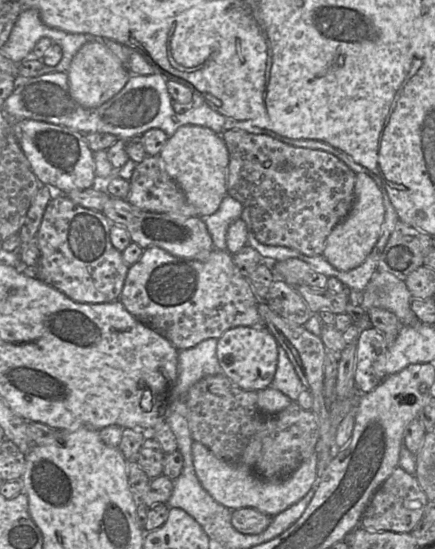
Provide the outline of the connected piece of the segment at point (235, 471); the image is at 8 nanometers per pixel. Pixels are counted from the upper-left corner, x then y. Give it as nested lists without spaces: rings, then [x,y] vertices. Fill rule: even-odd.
[[[253,435],[236,462],[217,458],[200,442],[193,442],[192,456],[196,476],[202,487],[219,504],[236,510],[250,507],[271,517],[297,503],[311,489],[317,478],[318,456],[314,452],[290,475],[282,480],[267,480],[255,473],[255,464],[262,452],[262,440]]]

